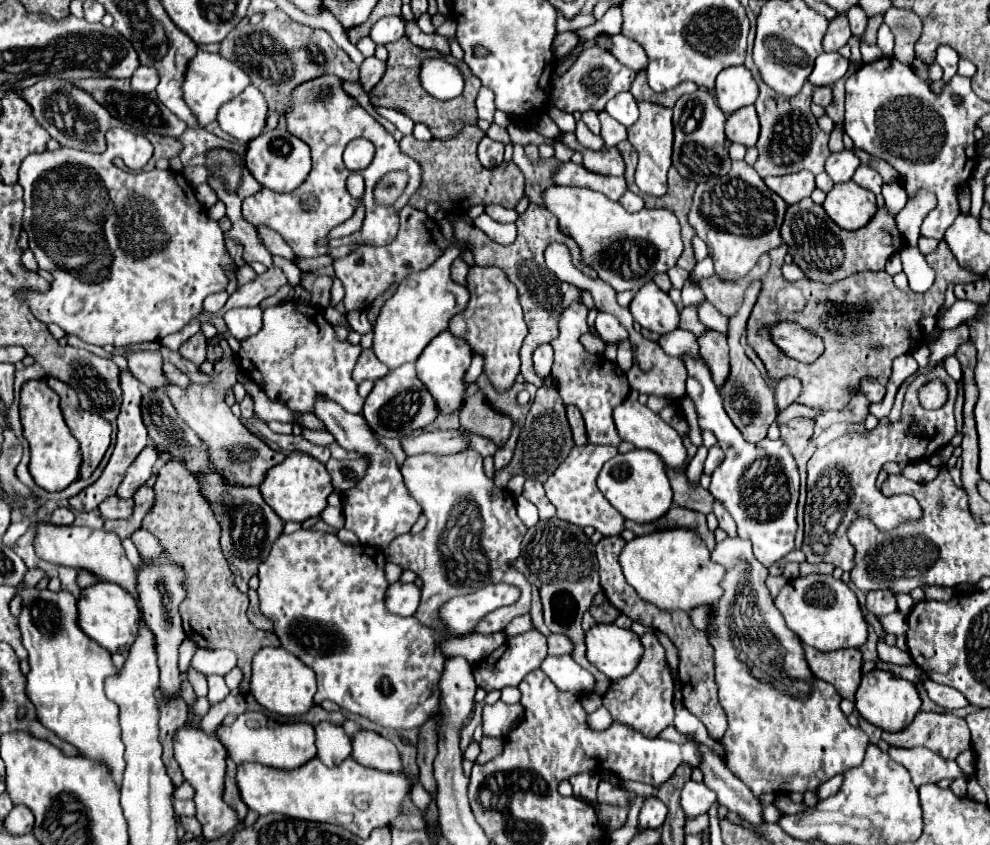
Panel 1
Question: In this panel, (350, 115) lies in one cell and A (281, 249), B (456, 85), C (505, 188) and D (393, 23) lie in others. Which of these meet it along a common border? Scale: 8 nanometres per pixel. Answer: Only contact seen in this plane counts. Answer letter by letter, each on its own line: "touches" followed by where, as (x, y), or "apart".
A: touches (281, 237)
B: apart
C: touches (420, 169)
D: apart

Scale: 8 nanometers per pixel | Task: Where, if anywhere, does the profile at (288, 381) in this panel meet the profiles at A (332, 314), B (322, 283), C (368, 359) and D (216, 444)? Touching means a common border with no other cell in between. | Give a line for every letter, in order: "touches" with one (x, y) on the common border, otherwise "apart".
A: touches (326, 320)
B: touches (316, 306)
C: touches (353, 370)
D: touches (238, 363)

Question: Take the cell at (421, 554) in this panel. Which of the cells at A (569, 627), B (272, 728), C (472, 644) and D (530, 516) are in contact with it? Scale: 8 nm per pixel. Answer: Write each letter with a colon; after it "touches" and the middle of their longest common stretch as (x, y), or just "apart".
A: touches (517, 557)
B: apart
C: touches (487, 634)
D: touches (518, 515)

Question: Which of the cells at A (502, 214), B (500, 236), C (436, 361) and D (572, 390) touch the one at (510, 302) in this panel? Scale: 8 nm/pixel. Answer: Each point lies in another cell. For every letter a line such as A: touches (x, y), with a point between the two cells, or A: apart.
A: apart
B: apart
C: touches (461, 338)
D: apart

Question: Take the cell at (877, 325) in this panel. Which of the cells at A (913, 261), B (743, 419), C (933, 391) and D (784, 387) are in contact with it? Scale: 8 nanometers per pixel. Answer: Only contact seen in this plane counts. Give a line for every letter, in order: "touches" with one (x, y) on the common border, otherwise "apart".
A: touches (933, 280)
B: touches (753, 304)
C: apart
D: touches (796, 378)

